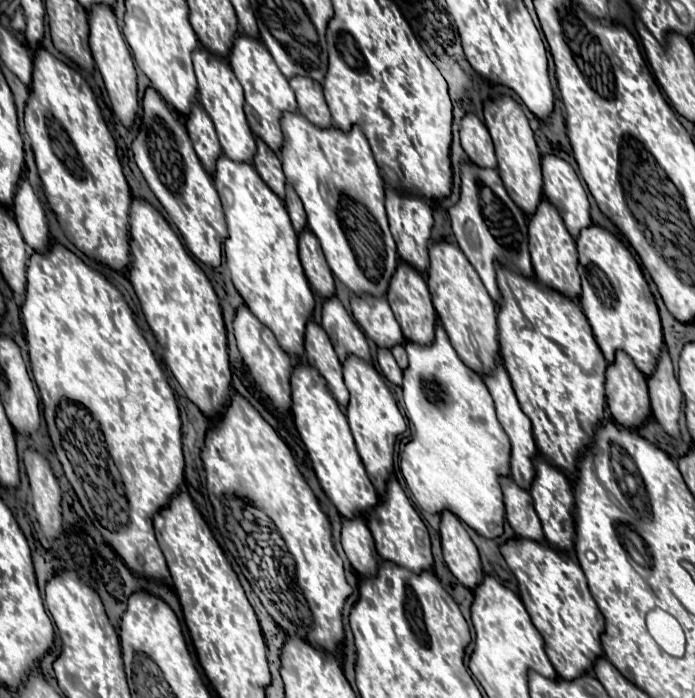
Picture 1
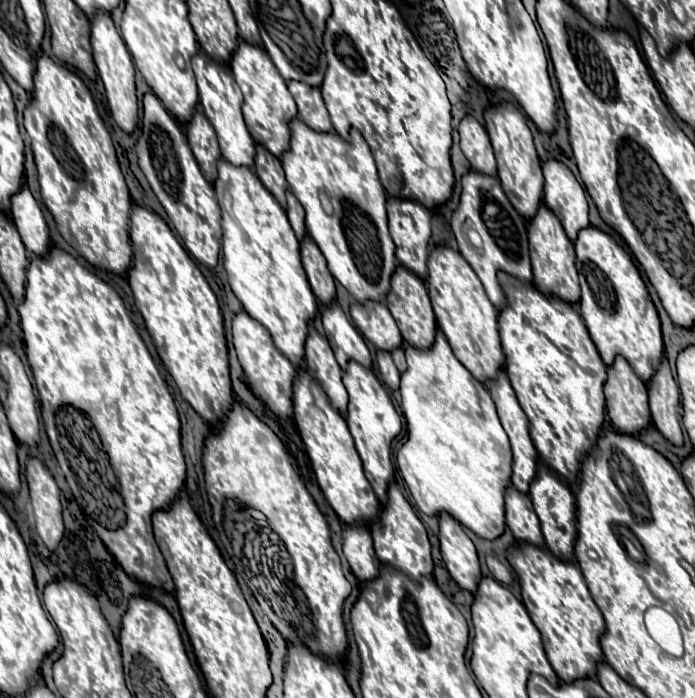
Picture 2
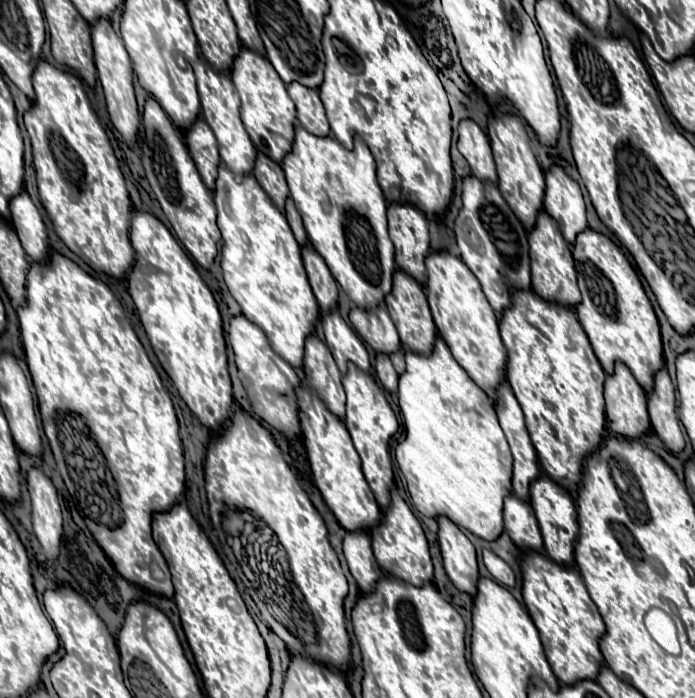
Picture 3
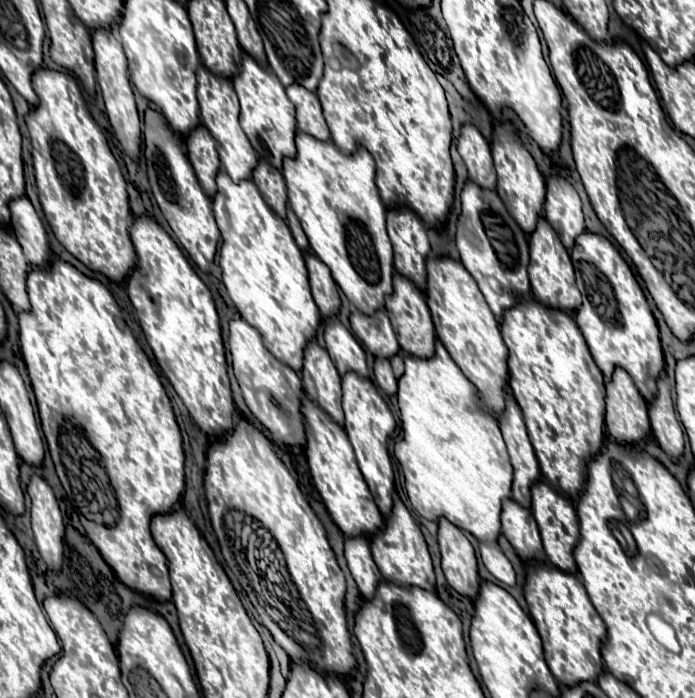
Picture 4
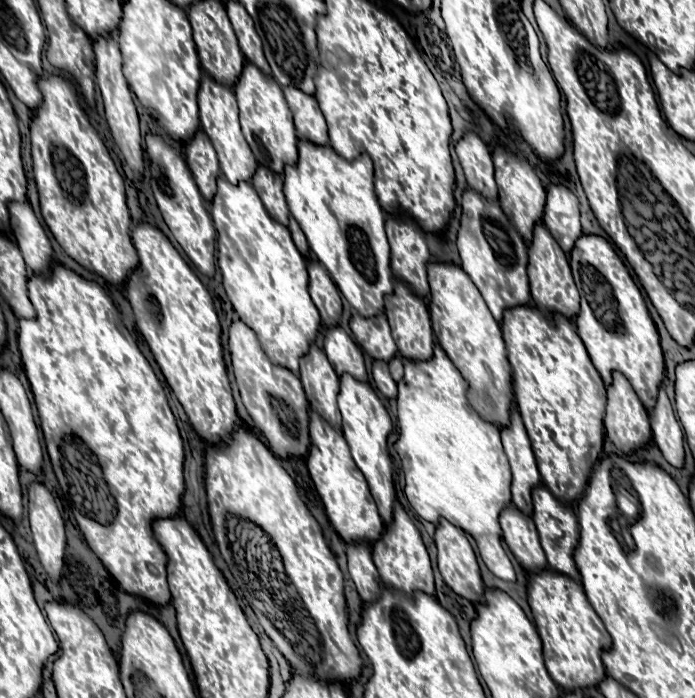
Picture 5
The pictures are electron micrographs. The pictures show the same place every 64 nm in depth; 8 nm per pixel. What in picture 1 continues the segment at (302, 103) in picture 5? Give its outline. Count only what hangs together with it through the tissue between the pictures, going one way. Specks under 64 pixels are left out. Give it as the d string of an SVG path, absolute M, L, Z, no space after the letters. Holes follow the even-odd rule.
M294 76L294 78L290 78L290 86L296 92L298 112L302 112L310 122L314 122L322 128L328 128L332 124L332 116L326 106L320 82L310 80L306 76Z

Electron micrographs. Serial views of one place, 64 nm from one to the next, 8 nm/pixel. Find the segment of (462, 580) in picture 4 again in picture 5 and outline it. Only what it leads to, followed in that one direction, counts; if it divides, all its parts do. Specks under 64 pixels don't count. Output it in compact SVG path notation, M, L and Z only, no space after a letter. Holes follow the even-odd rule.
M440 518L434 540L438 548L438 568L440 568L444 582L458 596L474 604L482 602L484 600L484 582L480 578L476 554L468 538L464 536L464 530Z

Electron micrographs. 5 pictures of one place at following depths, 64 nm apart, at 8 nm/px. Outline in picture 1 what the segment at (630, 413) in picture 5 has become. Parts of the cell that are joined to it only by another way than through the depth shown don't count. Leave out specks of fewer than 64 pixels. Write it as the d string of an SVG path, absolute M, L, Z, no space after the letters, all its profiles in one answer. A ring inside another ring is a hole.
M622 350L606 370L606 400L612 418L626 428L638 428L650 416L646 376Z

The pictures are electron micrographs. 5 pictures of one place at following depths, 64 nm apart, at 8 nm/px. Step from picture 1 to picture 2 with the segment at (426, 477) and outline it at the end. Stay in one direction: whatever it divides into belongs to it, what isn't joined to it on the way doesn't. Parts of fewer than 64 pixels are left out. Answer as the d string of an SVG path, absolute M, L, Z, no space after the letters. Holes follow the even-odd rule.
M442 330L436 332L436 342L428 350L406 346L406 360L408 370L402 374L400 394L408 426L408 442L398 450L396 458L416 508L428 516L448 512L474 534L486 540L498 538L504 532L504 490L510 486L512 452L488 390L456 360Z

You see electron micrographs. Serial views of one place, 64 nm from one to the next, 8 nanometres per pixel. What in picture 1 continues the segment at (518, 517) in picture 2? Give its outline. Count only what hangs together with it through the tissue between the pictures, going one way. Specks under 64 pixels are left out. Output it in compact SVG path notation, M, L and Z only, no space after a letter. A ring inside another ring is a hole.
M510 476L500 478L502 492L504 492L504 504L506 504L506 518L514 532L518 536L526 536L530 540L544 540L544 532L540 526L540 520L532 506L532 496L528 490L518 488Z

